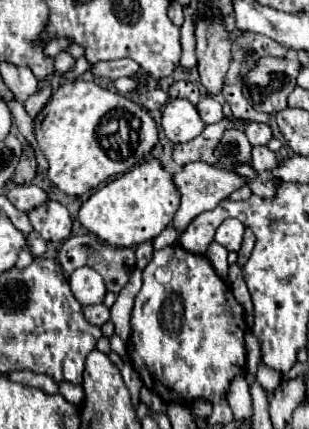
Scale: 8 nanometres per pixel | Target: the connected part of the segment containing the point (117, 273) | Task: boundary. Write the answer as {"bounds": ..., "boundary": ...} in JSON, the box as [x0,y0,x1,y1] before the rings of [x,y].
{"bounds":[58,235,136,293],"boundary":[[[76,235],[76,237],[66,239],[62,243],[60,251],[58,251],[58,263],[60,263],[62,271],[68,273],[68,275],[72,271],[76,271],[78,267],[84,267],[84,265],[96,269],[102,275],[102,279],[106,283],[106,289],[112,291],[112,293],[118,293],[126,285],[126,281],[130,279],[130,275],[132,275],[132,271],[136,267],[134,249],[130,249],[130,247],[102,245],[102,241],[98,241],[98,237],[94,237],[94,235]]]}

